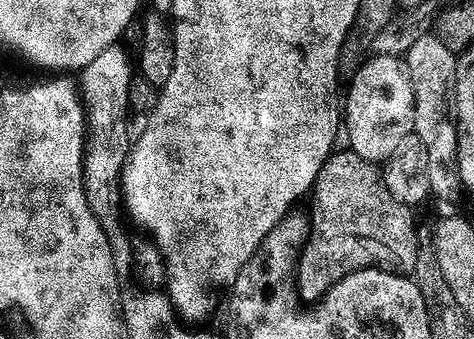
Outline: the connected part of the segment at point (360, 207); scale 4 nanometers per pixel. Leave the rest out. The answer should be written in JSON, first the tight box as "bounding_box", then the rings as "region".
{"bounding_box":[298,149,422,301],"region":[[[350,149],[340,150],[333,150],[329,155],[310,192],[312,211],[310,210],[308,240],[304,242],[298,260],[298,291],[308,301],[323,299],[328,288],[334,286],[339,279],[347,279],[350,273],[367,267],[378,267],[381,271],[397,273],[415,272],[416,258],[422,246],[422,240],[416,236],[416,223],[408,212],[411,210],[390,197],[381,168],[358,157],[358,153]]]}

